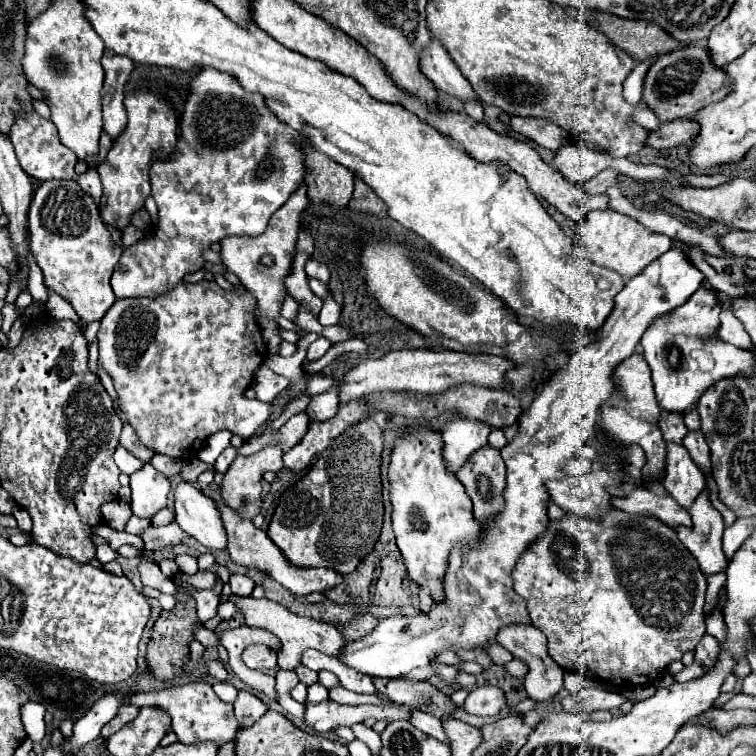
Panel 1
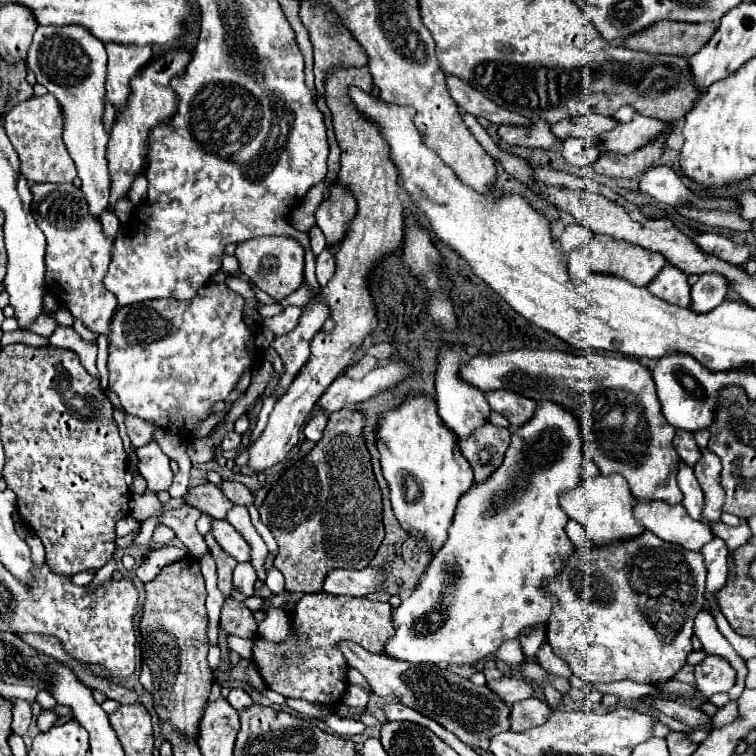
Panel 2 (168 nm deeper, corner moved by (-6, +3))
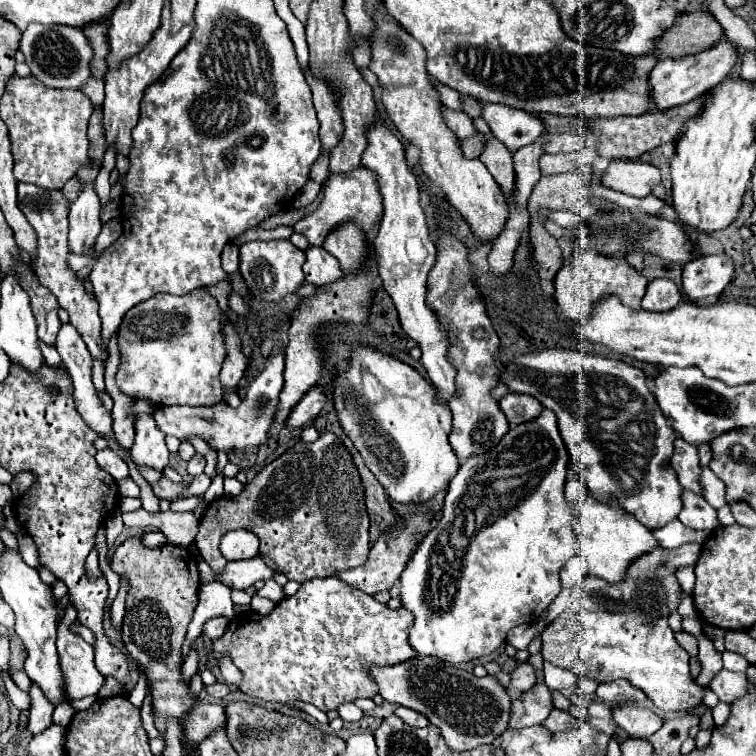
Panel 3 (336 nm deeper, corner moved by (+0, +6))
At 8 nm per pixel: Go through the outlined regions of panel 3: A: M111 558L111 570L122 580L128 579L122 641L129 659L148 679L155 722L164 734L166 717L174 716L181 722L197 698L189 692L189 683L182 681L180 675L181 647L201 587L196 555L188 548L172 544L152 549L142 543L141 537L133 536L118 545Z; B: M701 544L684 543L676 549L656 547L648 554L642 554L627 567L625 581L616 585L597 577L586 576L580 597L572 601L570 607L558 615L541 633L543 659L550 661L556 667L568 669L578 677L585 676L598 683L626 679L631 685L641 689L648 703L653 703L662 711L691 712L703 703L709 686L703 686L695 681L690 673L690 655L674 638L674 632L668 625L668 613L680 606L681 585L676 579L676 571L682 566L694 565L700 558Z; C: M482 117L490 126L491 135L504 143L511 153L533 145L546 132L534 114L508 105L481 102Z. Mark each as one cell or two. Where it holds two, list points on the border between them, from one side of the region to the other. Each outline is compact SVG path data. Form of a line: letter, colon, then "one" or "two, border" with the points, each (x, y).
A: one
B: one
C: one

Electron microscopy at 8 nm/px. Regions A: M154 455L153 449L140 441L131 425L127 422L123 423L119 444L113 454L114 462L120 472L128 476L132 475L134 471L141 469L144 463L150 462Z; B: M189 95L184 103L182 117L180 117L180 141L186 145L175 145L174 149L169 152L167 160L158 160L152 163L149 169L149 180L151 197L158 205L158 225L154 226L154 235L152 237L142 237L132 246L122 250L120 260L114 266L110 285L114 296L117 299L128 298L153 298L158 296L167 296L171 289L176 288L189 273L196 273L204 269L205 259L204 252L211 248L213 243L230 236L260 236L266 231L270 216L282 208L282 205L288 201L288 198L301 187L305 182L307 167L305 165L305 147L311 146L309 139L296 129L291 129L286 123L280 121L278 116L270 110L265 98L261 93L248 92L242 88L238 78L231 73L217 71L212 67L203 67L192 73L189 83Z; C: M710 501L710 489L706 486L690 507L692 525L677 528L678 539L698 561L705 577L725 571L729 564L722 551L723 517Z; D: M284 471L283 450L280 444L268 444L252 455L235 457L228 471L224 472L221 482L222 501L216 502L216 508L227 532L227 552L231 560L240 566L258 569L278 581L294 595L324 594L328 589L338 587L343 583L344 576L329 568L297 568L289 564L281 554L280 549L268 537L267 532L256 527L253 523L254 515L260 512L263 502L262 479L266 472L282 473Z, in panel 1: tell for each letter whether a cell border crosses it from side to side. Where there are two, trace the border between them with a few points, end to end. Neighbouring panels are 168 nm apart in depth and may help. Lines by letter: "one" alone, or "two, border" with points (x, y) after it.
A: two, border (119, 444), (129, 450), (143, 463)
B: one
C: one
D: two, border (222, 500), (241, 516), (252, 520)

